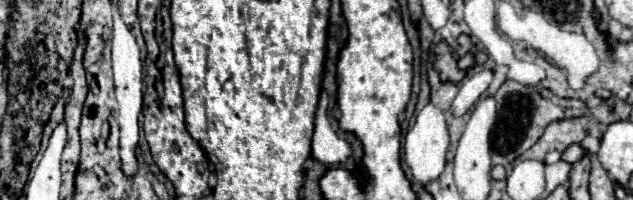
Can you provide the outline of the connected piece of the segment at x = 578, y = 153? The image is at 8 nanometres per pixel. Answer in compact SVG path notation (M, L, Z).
M571 144L565 152L563 152L563 160L565 162L569 162L569 164L575 164L575 162L579 162L581 158L583 158L583 148L579 146L579 144Z

